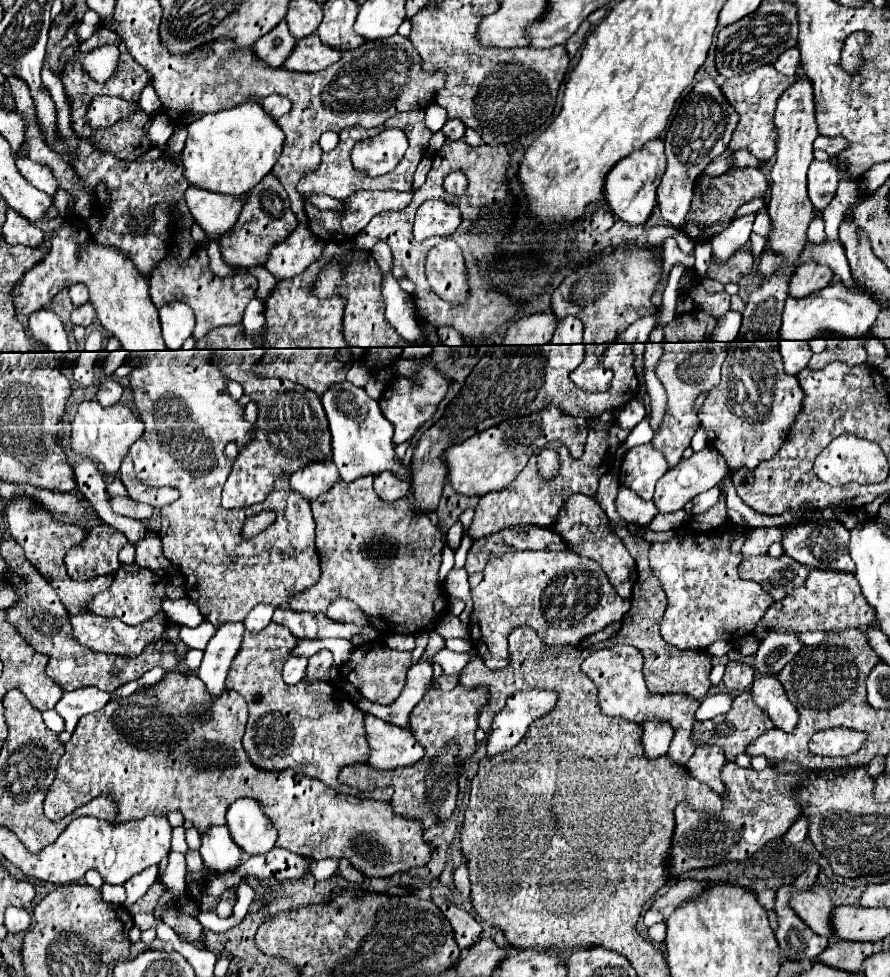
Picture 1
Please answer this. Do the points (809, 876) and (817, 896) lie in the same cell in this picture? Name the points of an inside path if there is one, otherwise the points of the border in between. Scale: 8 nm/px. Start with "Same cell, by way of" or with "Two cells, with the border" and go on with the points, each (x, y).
Two cells, with the border (816, 883), (812, 885), (810, 890), (797, 892), (791, 900), (791, 908), (795, 910), (797, 916), (800, 916), (803, 922), (815, 934), (822, 936)

